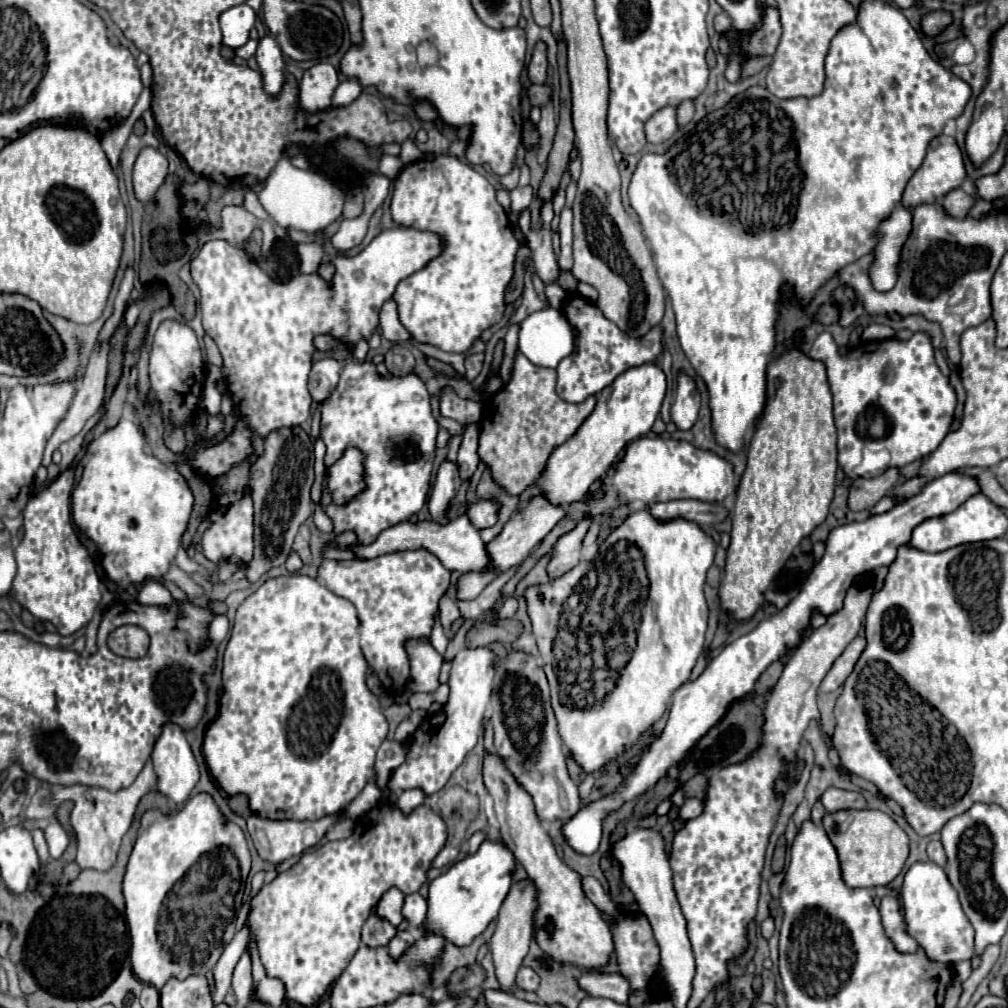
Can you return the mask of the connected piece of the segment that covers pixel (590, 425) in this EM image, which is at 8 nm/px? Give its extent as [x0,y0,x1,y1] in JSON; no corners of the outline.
[521,361,667,505]

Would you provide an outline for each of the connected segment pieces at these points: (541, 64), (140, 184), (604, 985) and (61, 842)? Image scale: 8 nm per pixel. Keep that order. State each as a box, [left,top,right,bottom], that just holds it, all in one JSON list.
[[527,41,549,83],[133,147,169,203],[579,973,631,1003],[45,821,69,859]]

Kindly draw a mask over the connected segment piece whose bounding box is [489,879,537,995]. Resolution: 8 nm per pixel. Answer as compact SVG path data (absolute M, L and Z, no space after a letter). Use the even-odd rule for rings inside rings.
M521 881L515 883L507 895L507 899L501 905L501 911L497 915L497 929L493 933L493 939L489 943L491 953L493 953L493 965L495 965L495 975L497 981L501 985L501 991L507 991L509 995L513 995L513 989L517 987L515 983L515 975L523 963L523 957L527 955L531 937L533 937L533 911L537 907L537 893L533 883Z

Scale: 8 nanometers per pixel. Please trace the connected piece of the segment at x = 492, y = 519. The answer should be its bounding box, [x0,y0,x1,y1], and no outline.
[461,499,501,531]

